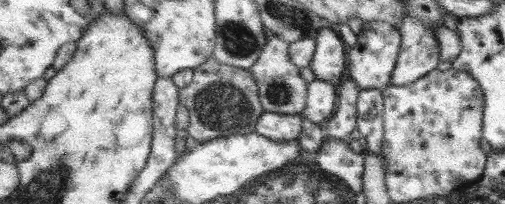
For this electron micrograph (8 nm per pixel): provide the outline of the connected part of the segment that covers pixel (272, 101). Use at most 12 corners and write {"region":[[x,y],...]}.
{"region":[[273,31],[250,69],[267,112],[304,113],[310,85]]}

